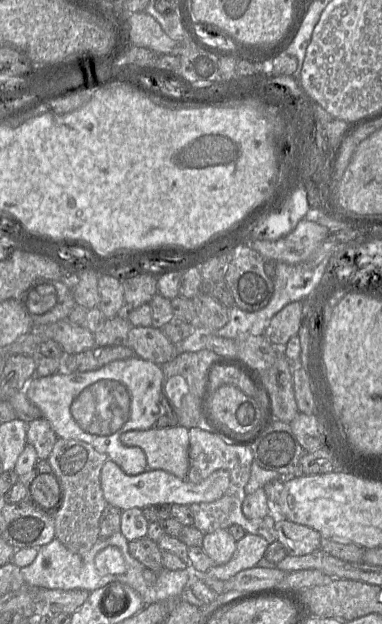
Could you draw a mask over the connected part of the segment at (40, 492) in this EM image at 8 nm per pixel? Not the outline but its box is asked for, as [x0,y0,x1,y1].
[20,460,62,518]

